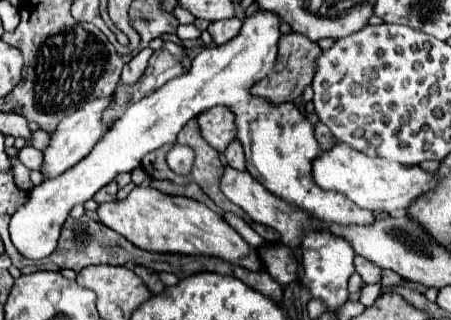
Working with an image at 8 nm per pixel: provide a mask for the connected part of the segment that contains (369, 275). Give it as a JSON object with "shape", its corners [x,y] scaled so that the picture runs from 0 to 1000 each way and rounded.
{"shape":[[[787,800],[787,844],[800,856],[809,888],[845,881],[845,838],[831,838],[818,813],[805,813],[805,806]]]}

